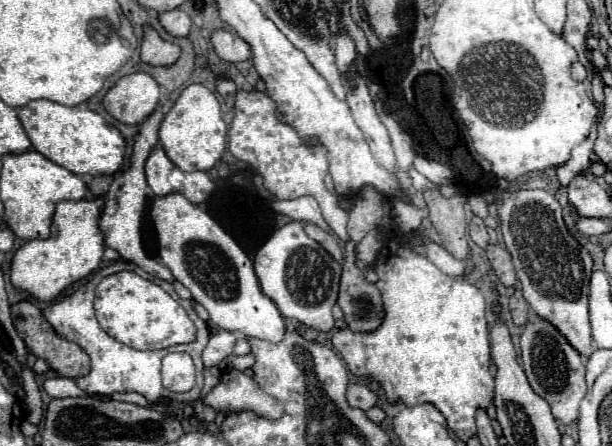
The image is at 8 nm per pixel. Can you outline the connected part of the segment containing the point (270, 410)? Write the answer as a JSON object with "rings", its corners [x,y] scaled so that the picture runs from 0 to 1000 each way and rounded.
{"rings":[[[387,827],[361,836],[358,859],[332,890],[332,908],[342,908],[355,926],[368,926],[368,930],[374,930],[377,922],[417,922],[417,930],[430,930],[433,939],[456,939],[456,930],[462,930],[462,899],[436,886],[423,868],[423,859],[417,859],[413,845],[407,845]]]}

